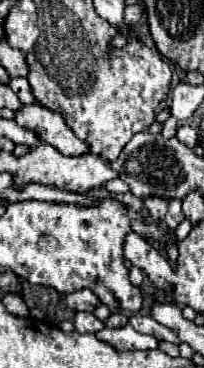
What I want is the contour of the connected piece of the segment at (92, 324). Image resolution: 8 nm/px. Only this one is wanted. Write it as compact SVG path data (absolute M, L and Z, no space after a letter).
M77 312L75 318L73 318L73 324L75 324L77 332L81 332L81 334L85 334L85 332L95 334L95 332L99 332L99 330L105 326L105 324L103 324L101 320L97 320L91 312Z

